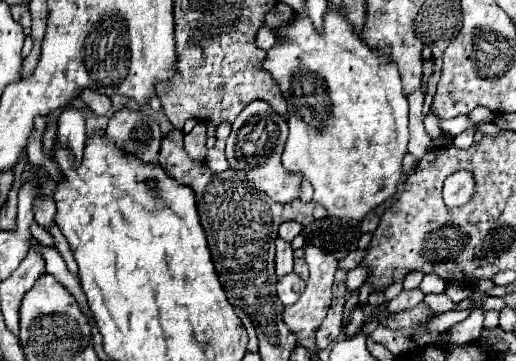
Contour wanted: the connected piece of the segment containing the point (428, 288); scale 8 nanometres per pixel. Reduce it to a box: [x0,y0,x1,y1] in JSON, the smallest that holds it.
[419,274,447,294]

